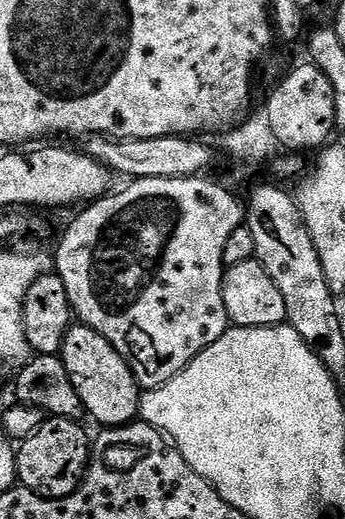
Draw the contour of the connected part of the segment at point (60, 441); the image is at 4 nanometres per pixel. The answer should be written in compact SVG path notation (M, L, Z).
M47 417L46 422L16 450L18 482L40 498L66 498L78 488L90 468L90 438L81 421L72 418Z

